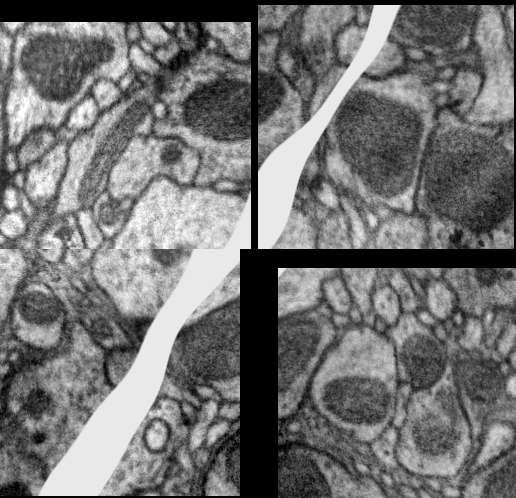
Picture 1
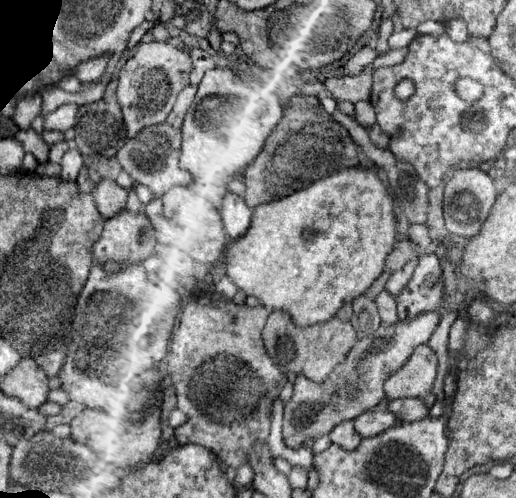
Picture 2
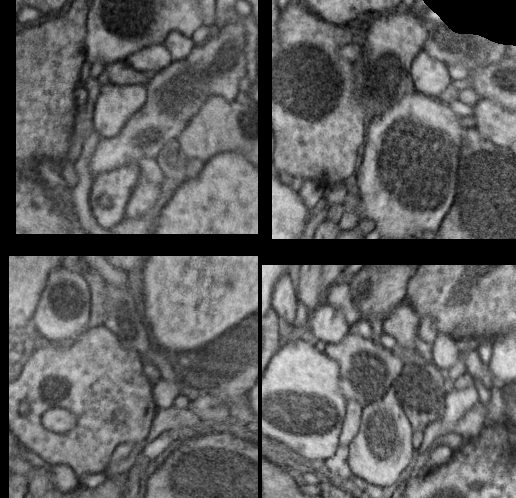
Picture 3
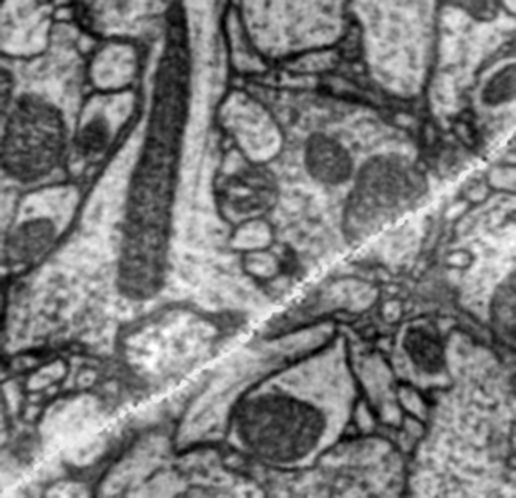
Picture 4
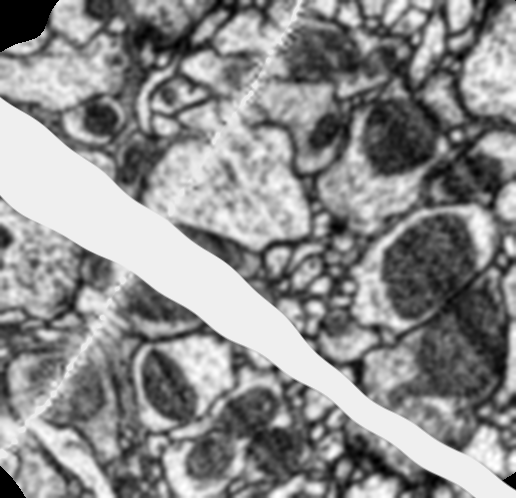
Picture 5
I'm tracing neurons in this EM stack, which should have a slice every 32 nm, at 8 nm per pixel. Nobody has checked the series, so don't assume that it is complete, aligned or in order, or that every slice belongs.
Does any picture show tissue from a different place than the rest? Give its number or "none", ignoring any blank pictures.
4

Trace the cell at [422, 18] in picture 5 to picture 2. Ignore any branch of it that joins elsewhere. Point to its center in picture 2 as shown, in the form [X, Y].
[297, 476]

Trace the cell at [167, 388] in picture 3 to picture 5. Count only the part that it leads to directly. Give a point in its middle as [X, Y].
[91, 297]

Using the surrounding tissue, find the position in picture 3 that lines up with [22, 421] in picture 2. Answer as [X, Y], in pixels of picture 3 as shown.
[498, 83]

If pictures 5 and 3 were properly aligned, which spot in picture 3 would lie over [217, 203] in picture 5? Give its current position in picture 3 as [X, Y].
[218, 297]

